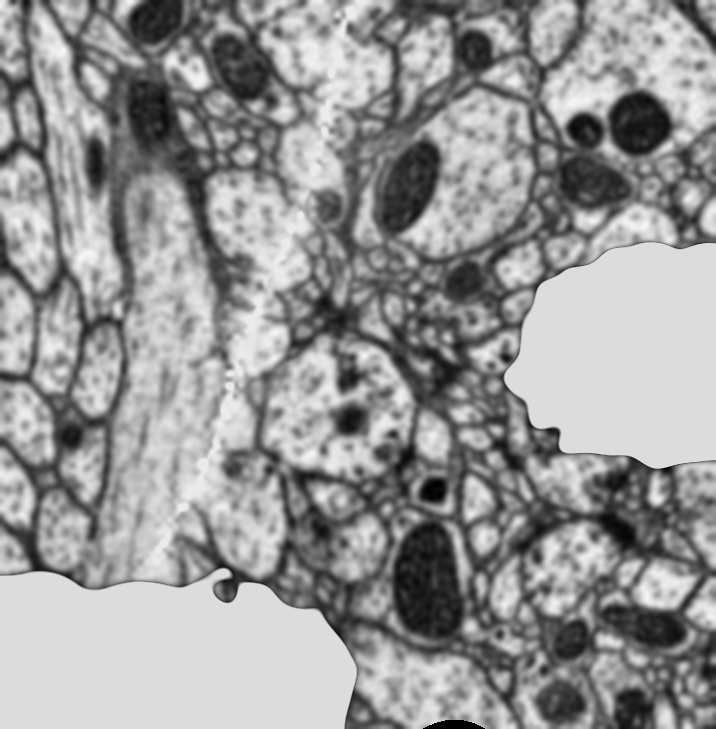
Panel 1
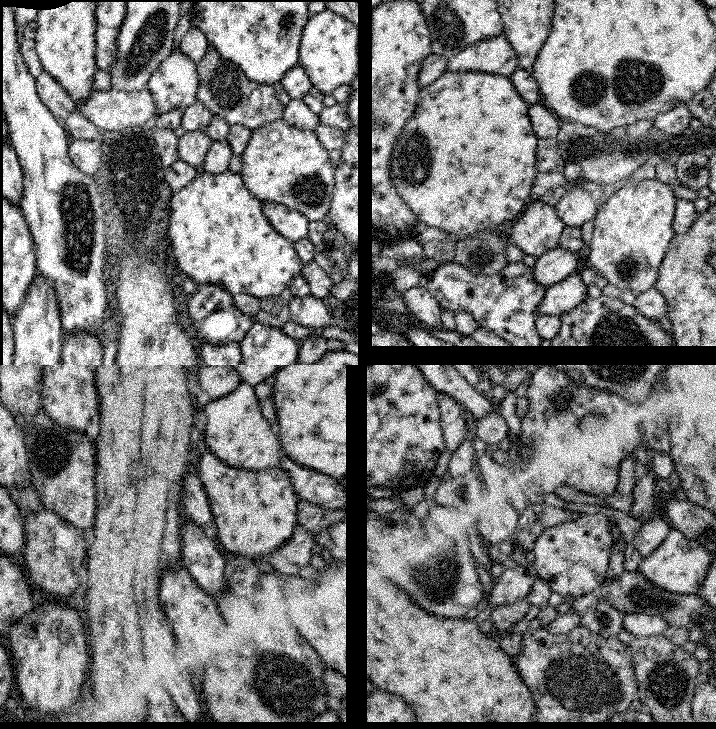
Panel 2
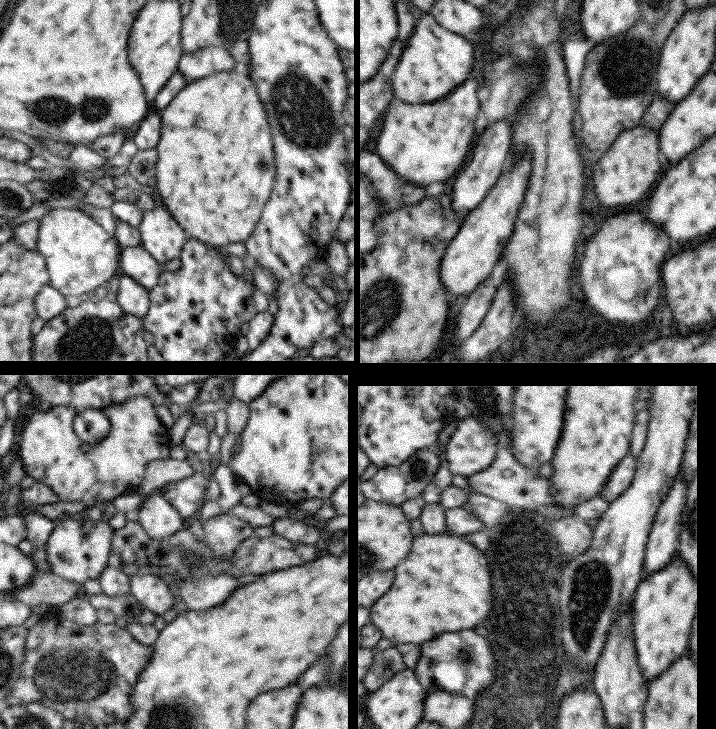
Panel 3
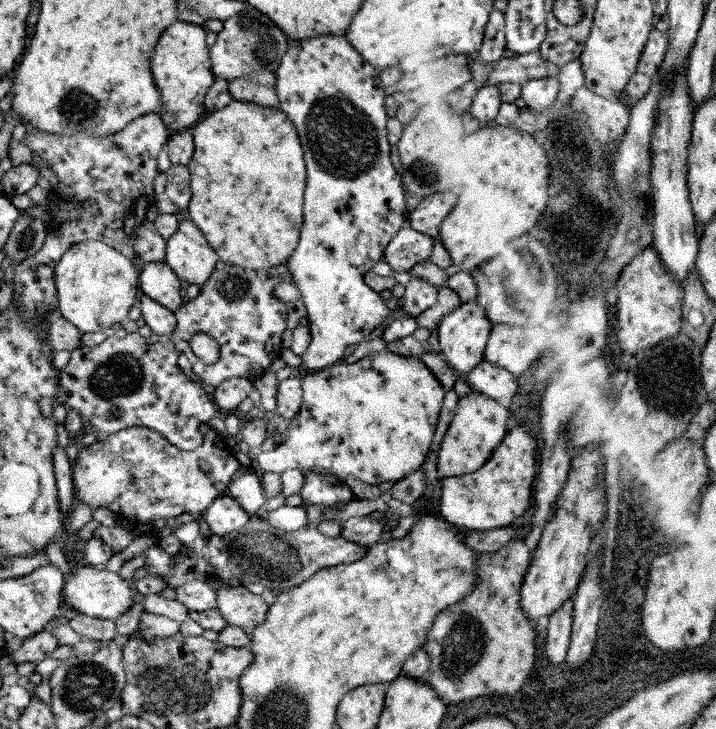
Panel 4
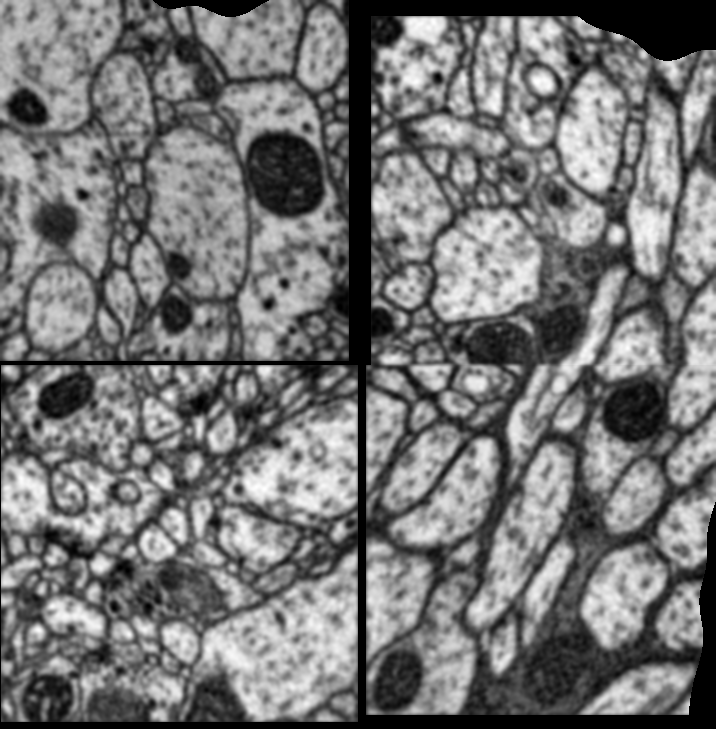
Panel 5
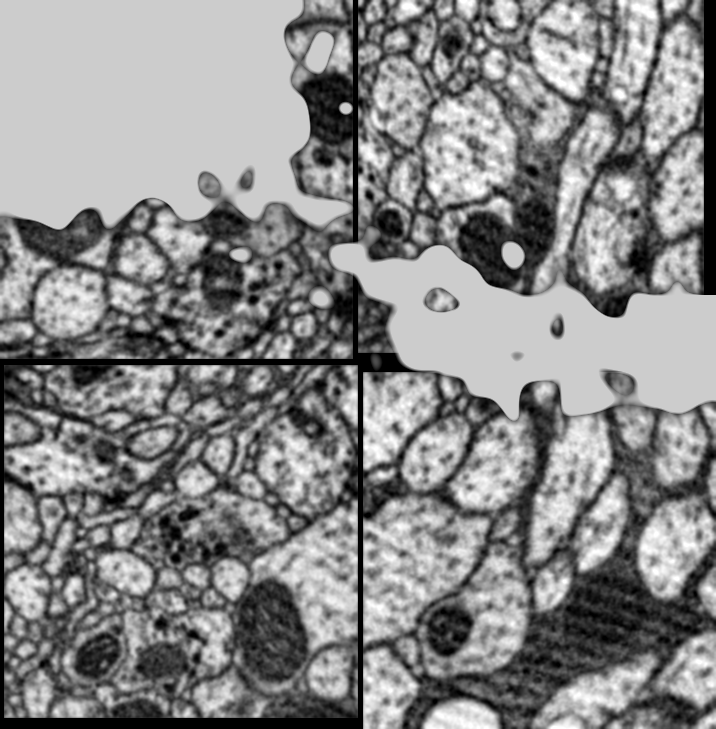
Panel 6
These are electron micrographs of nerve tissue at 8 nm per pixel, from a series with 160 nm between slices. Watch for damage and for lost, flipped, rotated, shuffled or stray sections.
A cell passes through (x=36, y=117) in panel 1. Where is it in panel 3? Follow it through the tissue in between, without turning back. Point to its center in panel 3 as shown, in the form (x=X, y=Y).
(x=662, y=544)

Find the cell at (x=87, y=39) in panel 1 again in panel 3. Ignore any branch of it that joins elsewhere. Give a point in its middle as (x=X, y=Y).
(x=518, y=487)

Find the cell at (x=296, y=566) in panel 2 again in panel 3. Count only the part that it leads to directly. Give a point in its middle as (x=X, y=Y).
(x=395, y=191)

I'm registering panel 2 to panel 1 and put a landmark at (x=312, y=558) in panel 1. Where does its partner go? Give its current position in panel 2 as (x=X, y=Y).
(x=321, y=547)

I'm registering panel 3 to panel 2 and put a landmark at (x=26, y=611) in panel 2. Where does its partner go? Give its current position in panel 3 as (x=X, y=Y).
(x=649, y=237)

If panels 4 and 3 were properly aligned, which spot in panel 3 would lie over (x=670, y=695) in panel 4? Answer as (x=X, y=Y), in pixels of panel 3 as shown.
(x=608, y=346)

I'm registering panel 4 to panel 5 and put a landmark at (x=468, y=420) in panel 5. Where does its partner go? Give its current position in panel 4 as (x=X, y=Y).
(x=506, y=401)

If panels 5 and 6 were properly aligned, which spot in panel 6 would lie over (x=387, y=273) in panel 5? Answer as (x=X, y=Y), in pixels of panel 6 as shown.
(x=386, y=166)

